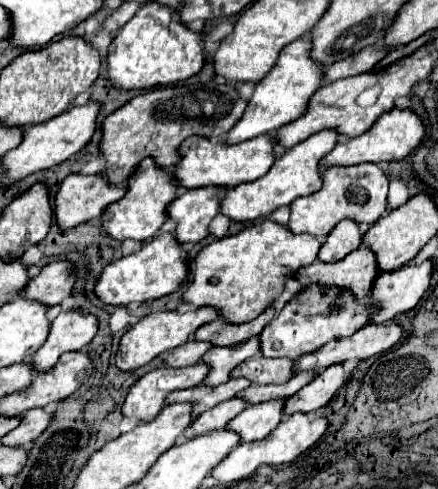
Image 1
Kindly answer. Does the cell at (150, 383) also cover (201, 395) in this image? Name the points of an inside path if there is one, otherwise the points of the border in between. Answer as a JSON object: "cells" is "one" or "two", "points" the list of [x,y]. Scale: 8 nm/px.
{"cells":"two","points":[[167,404],[167,398],[170,397],[170,395],[172,395],[173,392],[189,389],[193,386],[198,386],[199,384],[203,383]]}

